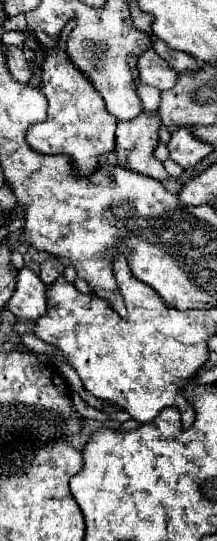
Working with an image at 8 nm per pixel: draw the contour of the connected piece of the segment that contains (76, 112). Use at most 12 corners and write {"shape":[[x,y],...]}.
{"shape":[[65,41],[45,57],[47,117],[27,129],[41,155],[67,155],[79,177],[115,149],[117,119],[79,73]]}

